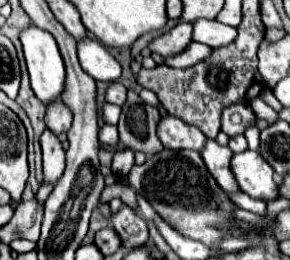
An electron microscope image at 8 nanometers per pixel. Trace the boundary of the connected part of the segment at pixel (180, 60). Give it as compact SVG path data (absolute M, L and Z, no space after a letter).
M191 43L191 45L187 45L187 49L183 49L183 53L165 59L165 65L177 67L177 69L187 69L187 67L193 67L195 63L203 61L209 55L211 55L211 47L201 45L201 43Z

